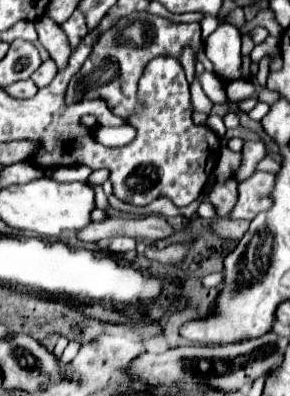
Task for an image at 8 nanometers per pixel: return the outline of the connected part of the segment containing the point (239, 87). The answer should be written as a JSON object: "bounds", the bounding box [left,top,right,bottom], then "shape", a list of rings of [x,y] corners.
{"bounds":[226,79,256,103],"shape":[[[240,79],[230,82],[226,86],[227,98],[229,102],[237,103],[246,98],[252,97],[256,93],[255,84],[251,80]]]}

